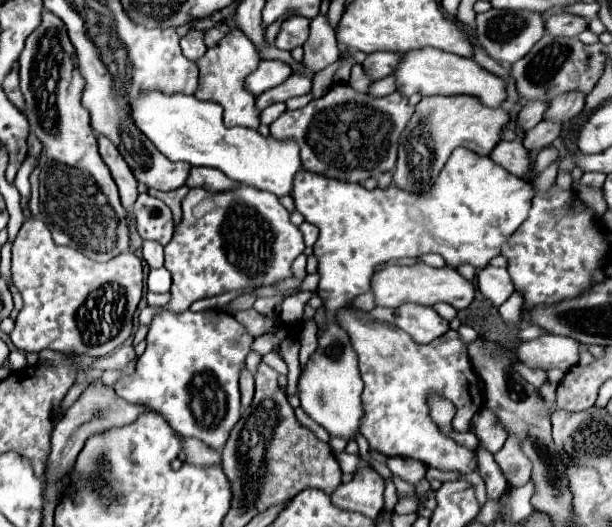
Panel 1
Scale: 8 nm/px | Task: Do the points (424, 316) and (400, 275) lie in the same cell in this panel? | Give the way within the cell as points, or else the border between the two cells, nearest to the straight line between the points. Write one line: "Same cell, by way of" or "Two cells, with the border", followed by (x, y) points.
Two cells, with the border (377, 305), (395, 308), (401, 306), (402, 304), (413, 302), (422, 306), (433, 307)

